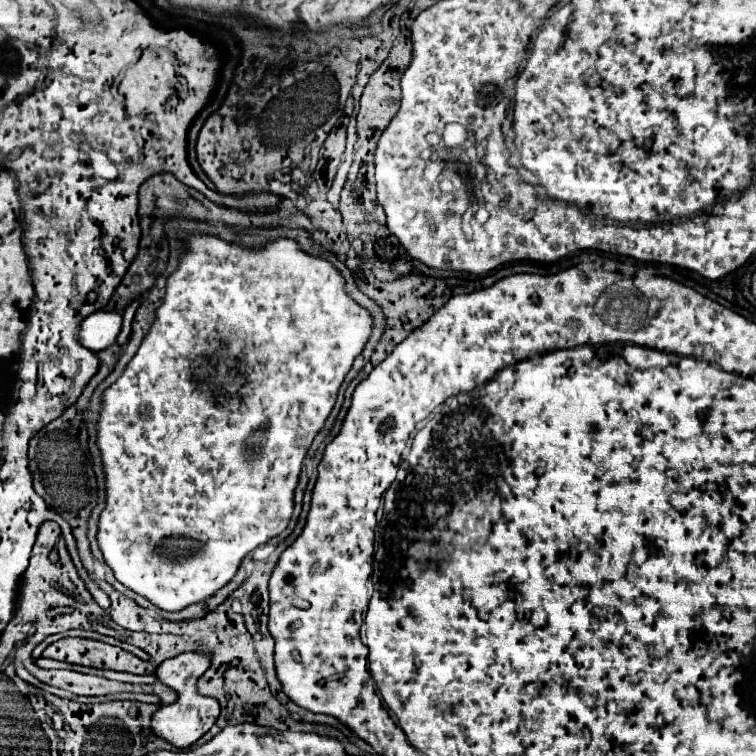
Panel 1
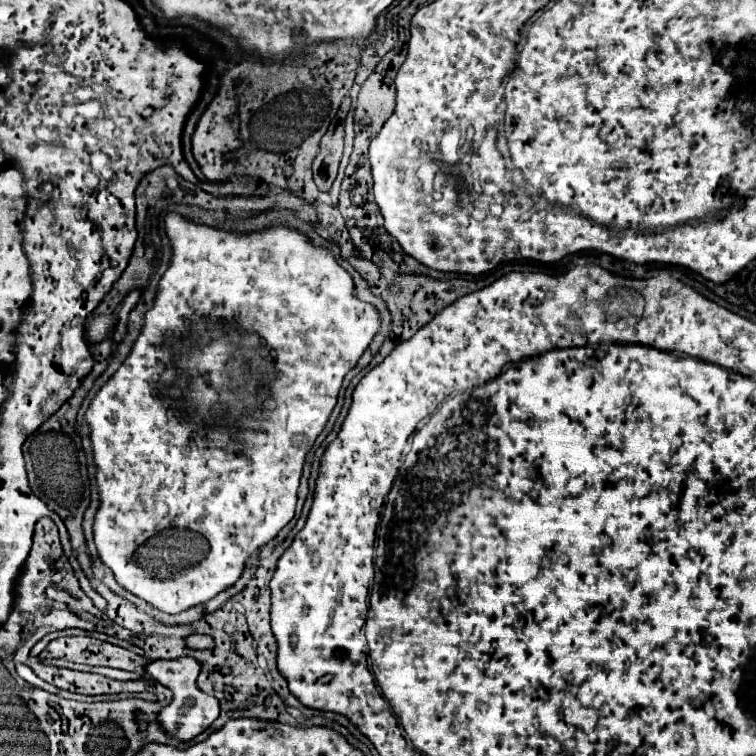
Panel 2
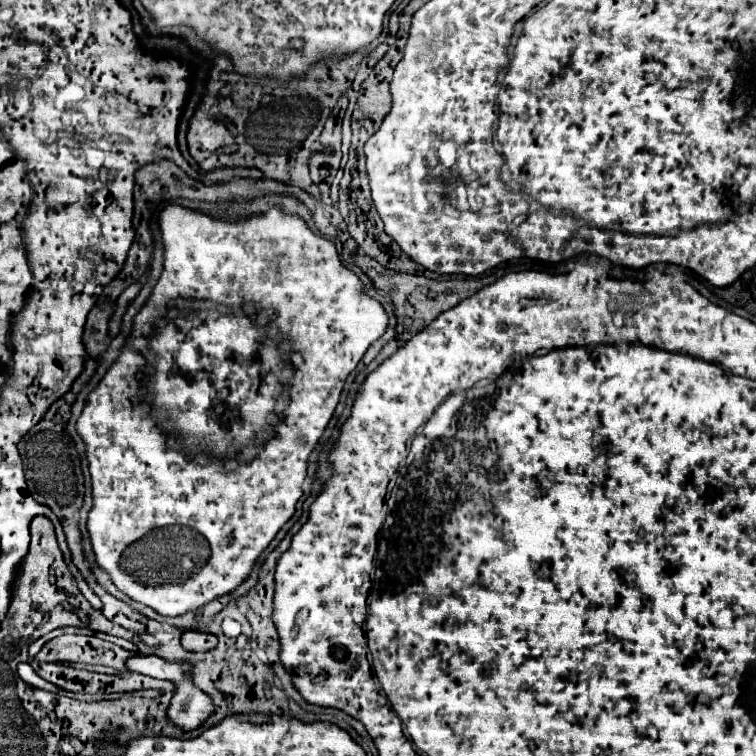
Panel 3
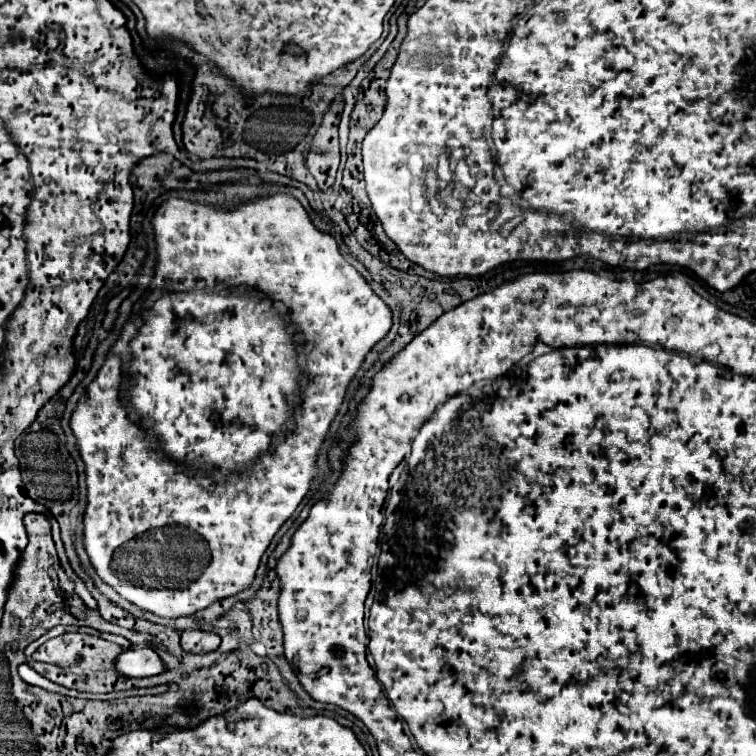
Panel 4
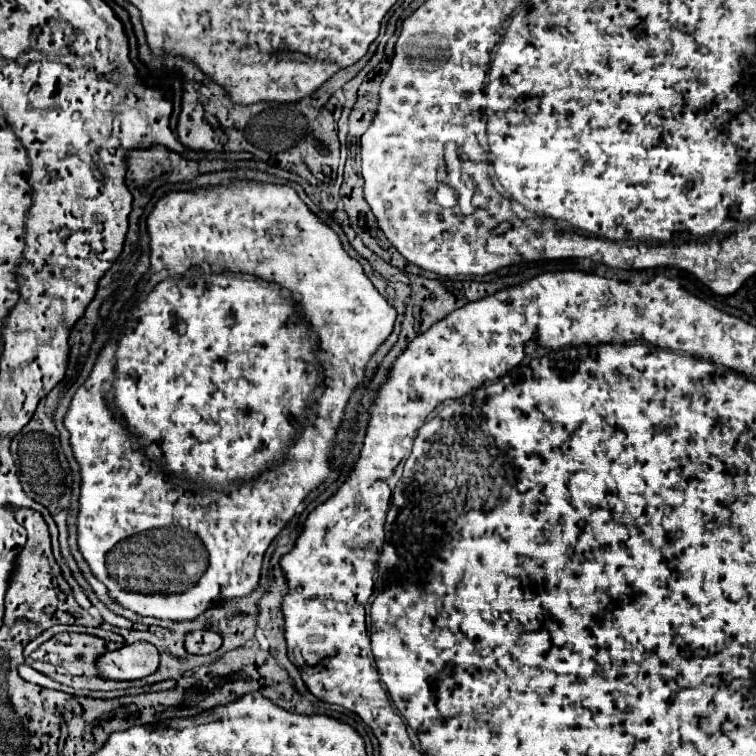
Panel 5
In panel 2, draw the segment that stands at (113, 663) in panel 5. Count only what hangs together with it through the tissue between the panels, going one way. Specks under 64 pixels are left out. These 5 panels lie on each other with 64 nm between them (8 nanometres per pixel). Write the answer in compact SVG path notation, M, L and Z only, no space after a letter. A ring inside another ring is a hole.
M182 656L182 658L174 658L174 660L156 660L156 662L150 662L146 666L146 674L168 686L173 692L173 699L171 703L160 710L160 726L166 734L178 738L180 742L190 742L192 738L196 738L198 734L202 734L206 728L212 726L212 722L218 718L220 714L220 704L214 696L208 696L204 694L198 686L196 686L196 678L202 670L202 664L196 660L196 658L188 658L188 656Z

